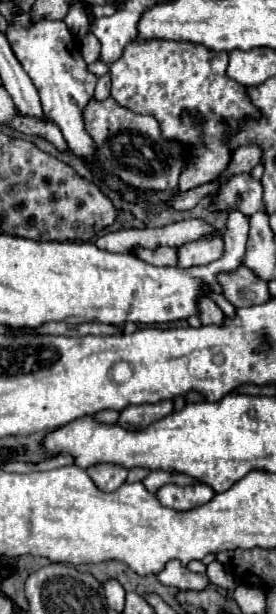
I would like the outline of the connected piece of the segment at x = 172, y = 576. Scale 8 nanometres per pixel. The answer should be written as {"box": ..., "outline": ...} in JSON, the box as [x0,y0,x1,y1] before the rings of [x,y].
{"box":[156,560,210,590],"outline":[[[172,560],[170,564],[166,564],[166,568],[162,572],[156,574],[156,578],[166,584],[166,586],[174,586],[178,590],[204,590],[210,582],[208,576],[202,574],[194,574],[190,572],[186,566],[182,566],[178,560]]]}

